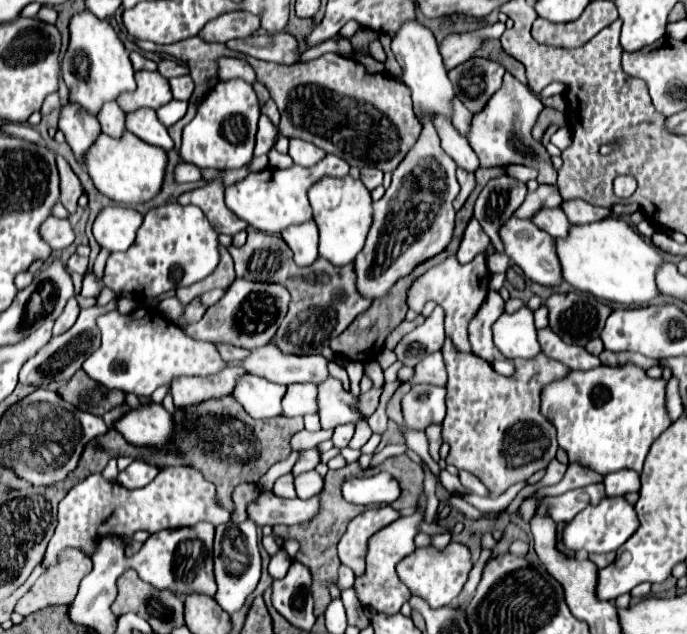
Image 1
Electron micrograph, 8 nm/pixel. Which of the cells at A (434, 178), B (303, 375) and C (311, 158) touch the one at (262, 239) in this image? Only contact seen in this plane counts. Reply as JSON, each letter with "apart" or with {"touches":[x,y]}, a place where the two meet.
{"A":{"touches":[356,285]},"B":{"touches":[292,354]},"C":"apart"}

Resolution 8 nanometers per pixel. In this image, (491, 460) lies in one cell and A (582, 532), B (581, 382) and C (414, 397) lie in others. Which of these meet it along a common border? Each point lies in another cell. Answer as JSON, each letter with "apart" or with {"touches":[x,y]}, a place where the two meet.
{"A":"apart","B":{"touches":[543,414]},"C":{"touches":[445,404]}}

